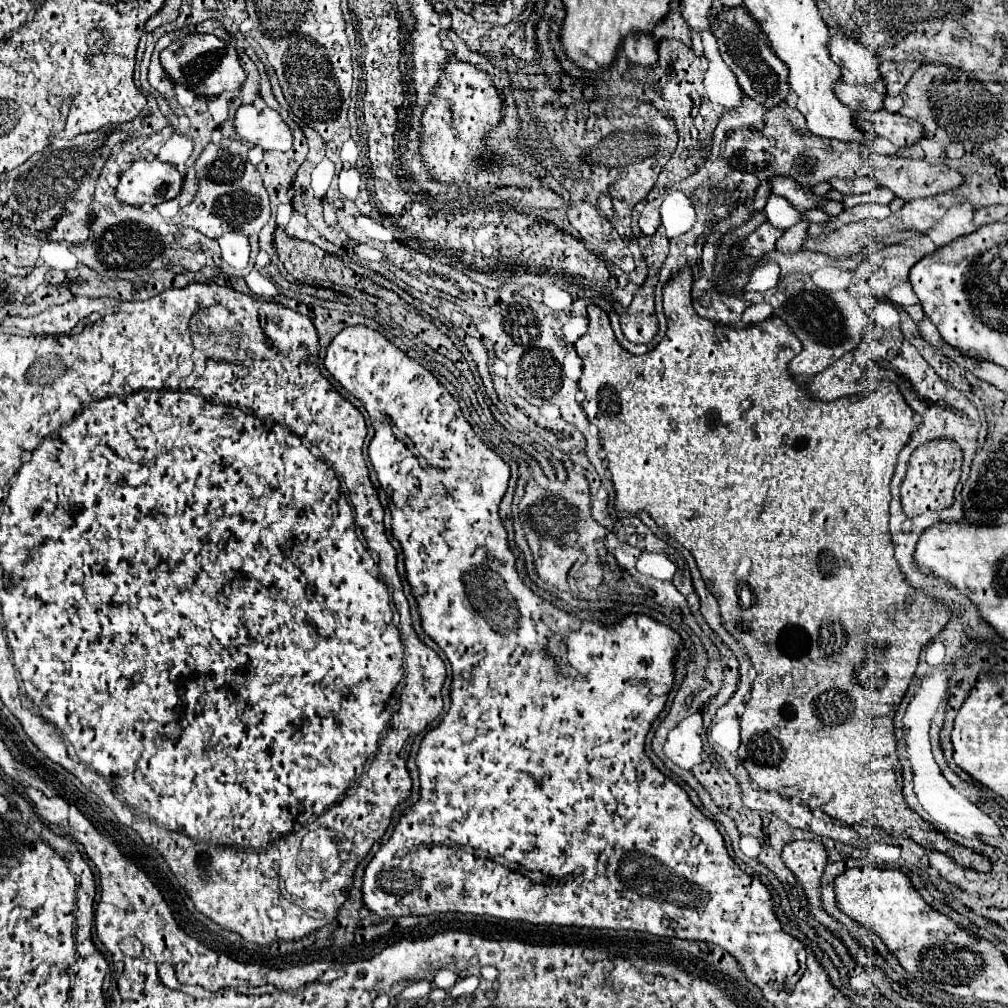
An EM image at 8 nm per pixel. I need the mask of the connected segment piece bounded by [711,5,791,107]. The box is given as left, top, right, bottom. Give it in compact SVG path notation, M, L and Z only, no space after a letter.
M743 5L739 7L719 7L719 11L713 17L713 35L717 37L719 55L727 63L727 67L737 77L739 87L743 93L757 103L763 103L765 107L777 107L785 105L785 99L791 91L787 83L787 65L771 51L771 47L759 37L761 27L759 23L747 13Z

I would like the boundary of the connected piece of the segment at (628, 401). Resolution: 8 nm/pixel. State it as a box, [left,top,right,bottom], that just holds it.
[575,267,991,871]

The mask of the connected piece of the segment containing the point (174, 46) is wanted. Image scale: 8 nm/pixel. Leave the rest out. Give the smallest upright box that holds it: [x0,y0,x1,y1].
[161,35,245,97]

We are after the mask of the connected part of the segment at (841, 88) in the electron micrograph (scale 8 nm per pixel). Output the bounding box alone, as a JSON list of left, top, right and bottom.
[835,81,885,111]

